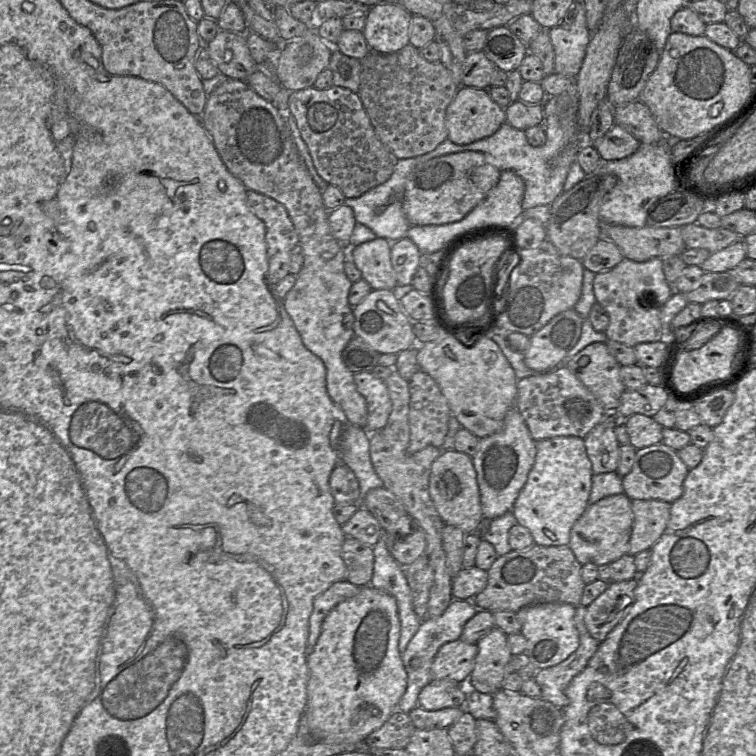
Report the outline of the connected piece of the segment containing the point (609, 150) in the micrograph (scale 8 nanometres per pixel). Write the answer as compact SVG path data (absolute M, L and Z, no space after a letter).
M614 124L593 146L598 151L602 160L620 160L635 153L640 142L628 131Z

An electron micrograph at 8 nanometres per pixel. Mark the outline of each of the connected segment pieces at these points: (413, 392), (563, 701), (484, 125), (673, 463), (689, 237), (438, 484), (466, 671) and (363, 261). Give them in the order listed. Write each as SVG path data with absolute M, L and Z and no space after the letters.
M421 369L410 378L408 387L410 392L408 453L422 450L426 446L442 447L448 432L449 418L452 415L445 396L435 380Z
M576 606L574 622L579 633L579 646L576 651L559 664L538 670L534 676L541 689L540 698L559 708L565 708L569 704L566 688L571 680L584 670L601 643L594 639L586 628L586 611L585 606Z
M460 86L446 109L448 140L455 144L470 144L489 137L505 122L505 108L490 97L487 89Z
M662 442L637 449L632 470L622 477L624 493L631 500L654 499L672 504L682 496L688 472L689 468L678 456L677 451Z
M697 223L681 227L681 232L685 248L706 249L711 254L742 239L737 233L723 227L708 229Z
M455 449L442 452L431 466L429 493L445 524L456 526L465 534L477 530L484 516L472 457Z
M460 639L445 643L433 660L433 679L454 680L468 685L477 652L477 644L468 644Z
M378 238L351 247L350 256L362 279L372 290L396 290L397 277L391 264L391 242Z

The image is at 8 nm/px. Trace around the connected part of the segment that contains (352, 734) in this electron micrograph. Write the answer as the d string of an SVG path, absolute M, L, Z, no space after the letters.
M370 584L359 593L336 605L325 617L315 646L308 652L309 680L304 719L309 733L325 743L363 744L366 737L379 729L397 709L407 687L398 644L400 620L396 599Z

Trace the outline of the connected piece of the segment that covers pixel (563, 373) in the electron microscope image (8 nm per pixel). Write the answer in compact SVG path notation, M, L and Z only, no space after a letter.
M565 365L519 379L515 407L535 441L557 436L585 438L608 413L594 394Z

